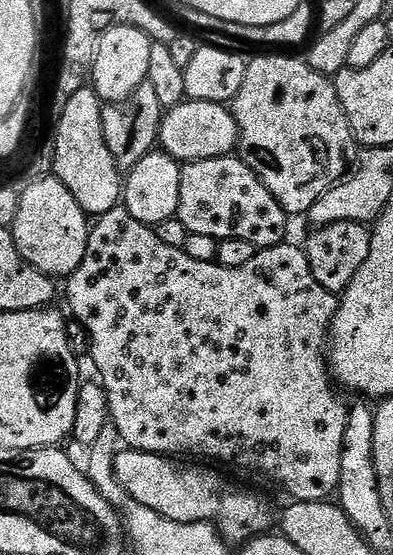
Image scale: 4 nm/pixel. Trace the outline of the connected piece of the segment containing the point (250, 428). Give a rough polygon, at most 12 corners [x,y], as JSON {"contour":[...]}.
{"contour":[[124,205],[63,294],[128,449],[336,495],[339,298]]}

